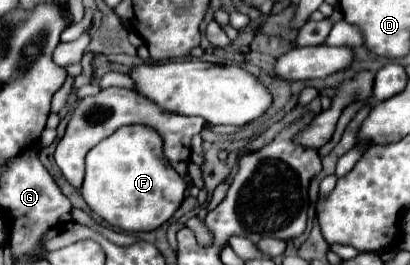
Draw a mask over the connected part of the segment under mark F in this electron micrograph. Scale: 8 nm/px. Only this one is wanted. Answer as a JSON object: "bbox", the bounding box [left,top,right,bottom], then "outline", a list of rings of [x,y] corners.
{"bbox":[80,127,186,231],"outline":[[[120,127],[86,155],[86,177],[80,193],[98,217],[122,231],[158,229],[182,205],[184,191],[186,183],[164,159],[164,141],[152,127]]]}

